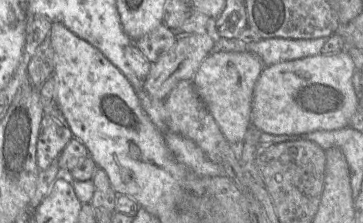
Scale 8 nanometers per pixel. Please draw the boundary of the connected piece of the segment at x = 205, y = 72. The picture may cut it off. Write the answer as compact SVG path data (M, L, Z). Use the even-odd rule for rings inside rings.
M213 51L200 64L192 83L213 116L226 140L232 145L240 145L251 124L252 100L256 82L265 68L256 54L250 52Z

